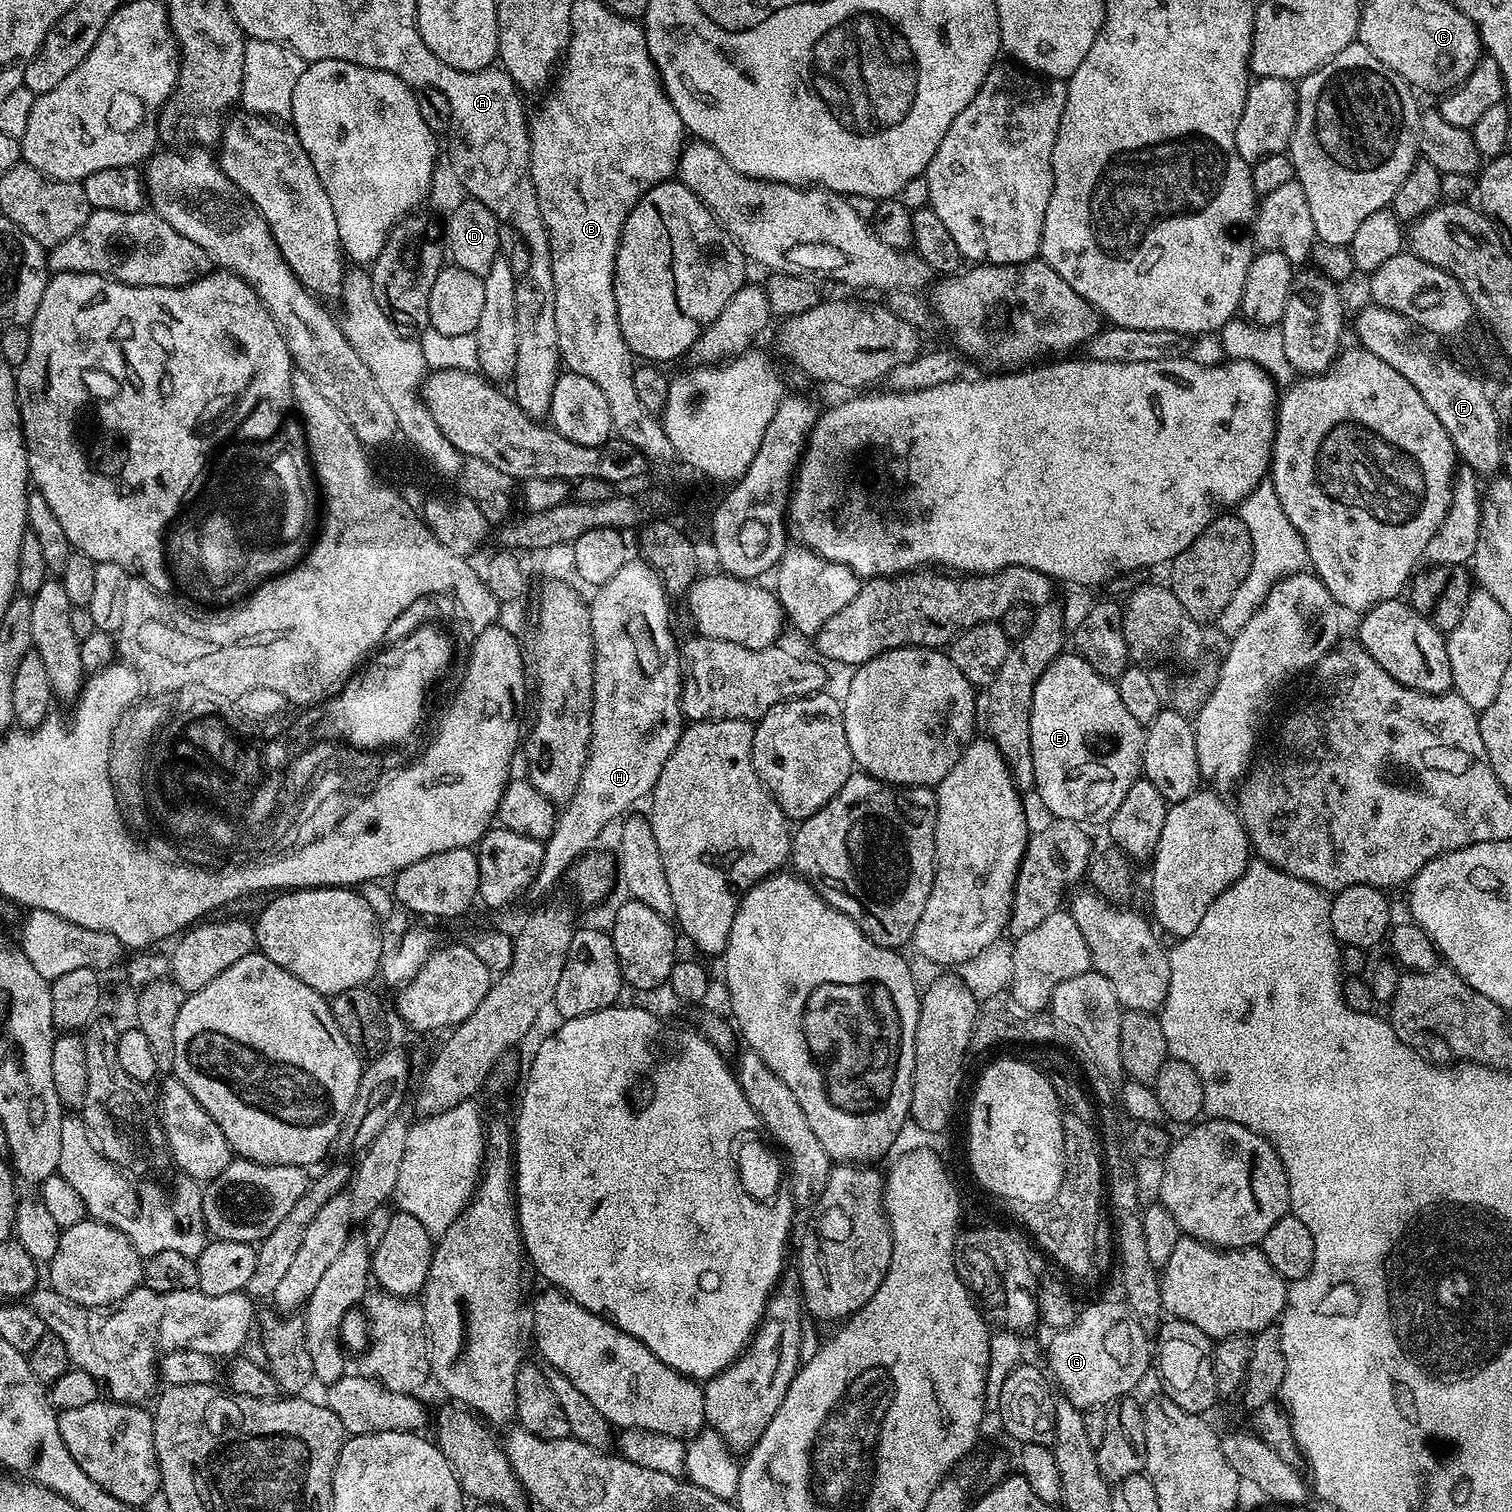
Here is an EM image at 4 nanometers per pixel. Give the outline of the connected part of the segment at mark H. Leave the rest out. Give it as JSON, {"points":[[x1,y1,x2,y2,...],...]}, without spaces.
{"points":[[629,559,616,574,595,589,590,596,588,614,592,631,592,743,588,761,584,763,576,792,559,809,556,825,548,839,543,841,544,857,538,874,532,879,531,895,544,896,556,879,563,877,577,856,586,852,613,820,619,821,631,804,651,793,662,774,662,766,676,748,682,731,680,710,680,653,678,639,668,621,669,593,664,591,655,570,643,559]]}

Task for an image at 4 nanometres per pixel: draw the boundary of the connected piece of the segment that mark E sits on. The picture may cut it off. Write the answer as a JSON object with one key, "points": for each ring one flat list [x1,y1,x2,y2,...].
{"points":[[1075,651,1057,656,1038,678,1030,706,1030,750,1034,758,1034,792,1040,795,1049,817,1085,822,1099,812,1110,814,1126,798,1126,790,1141,779,1144,766,1144,730,1118,698,1115,683,1098,674]]}

